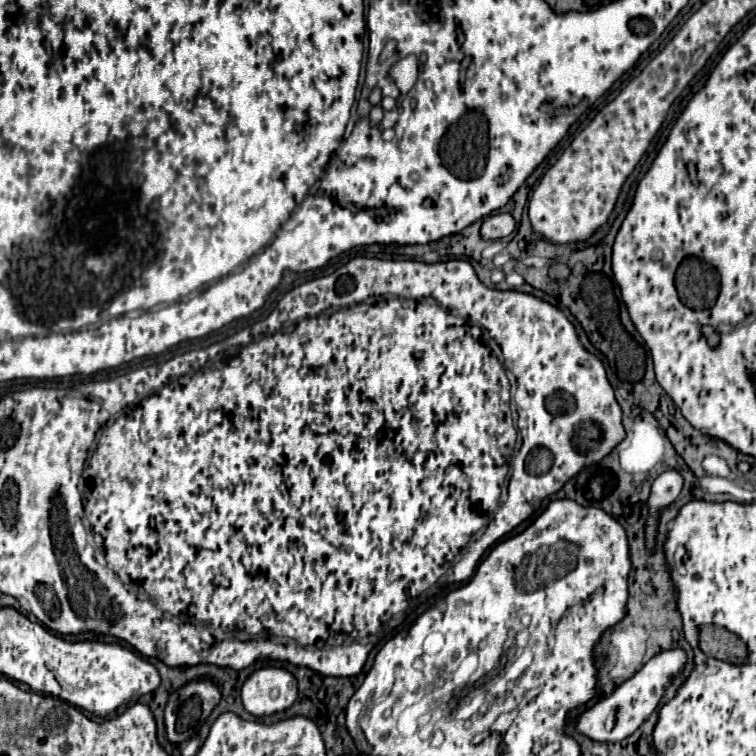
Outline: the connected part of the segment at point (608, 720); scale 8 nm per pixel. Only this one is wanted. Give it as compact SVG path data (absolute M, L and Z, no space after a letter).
M668 650L658 654L656 658L648 660L640 672L636 672L630 680L620 684L610 696L598 700L594 706L586 708L582 714L576 716L576 730L584 736L588 736L594 742L620 742L632 732L640 728L640 724L656 710L660 702L660 694L664 694L664 688L670 682L670 676L678 674L686 664L686 652L684 650Z

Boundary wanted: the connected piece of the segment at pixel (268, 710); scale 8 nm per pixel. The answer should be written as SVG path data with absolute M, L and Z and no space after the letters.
M264 666L248 676L242 686L242 704L254 716L270 716L286 710L298 696L296 678L274 666Z

